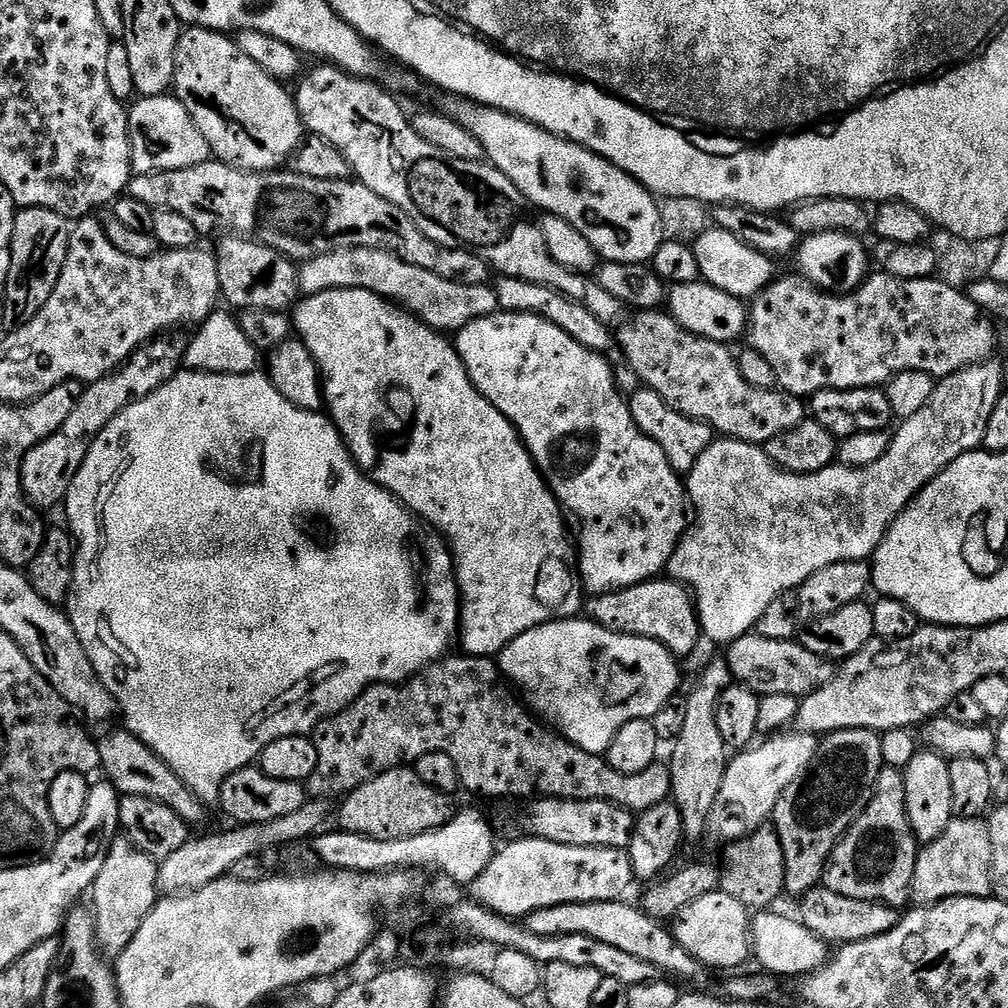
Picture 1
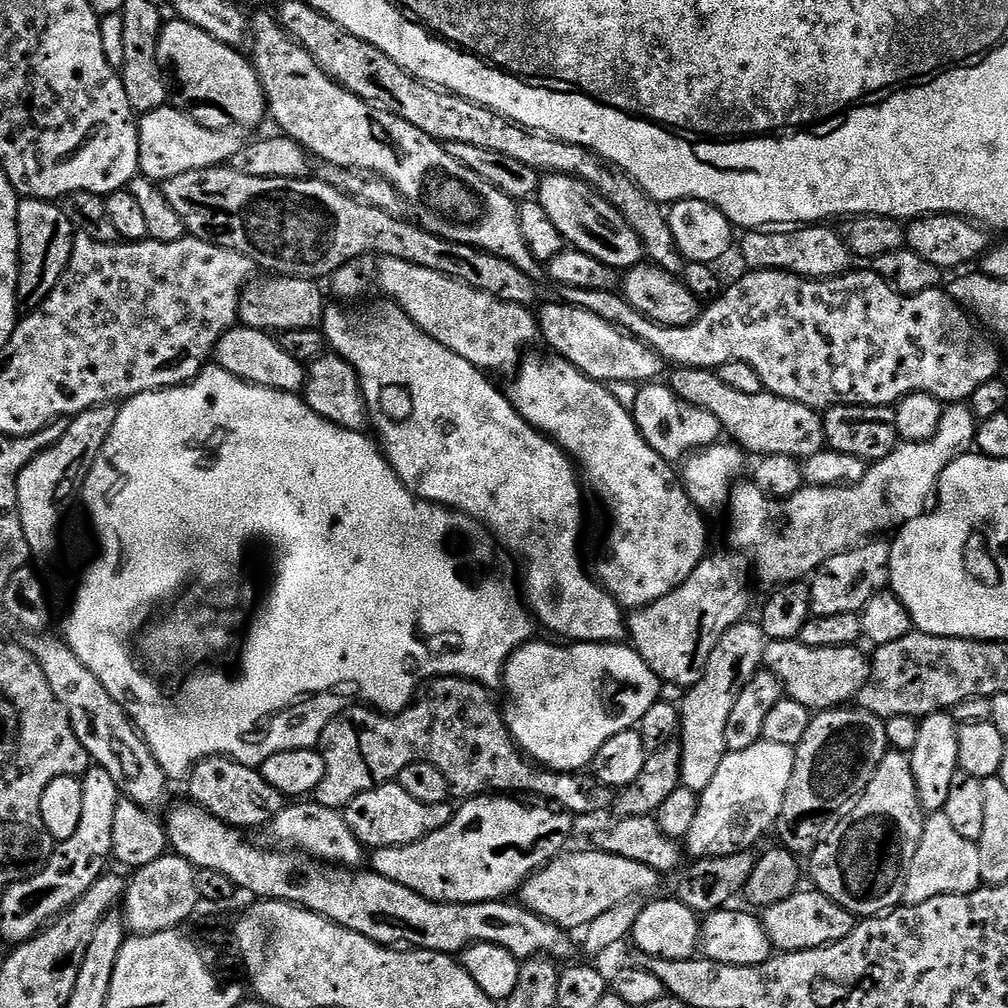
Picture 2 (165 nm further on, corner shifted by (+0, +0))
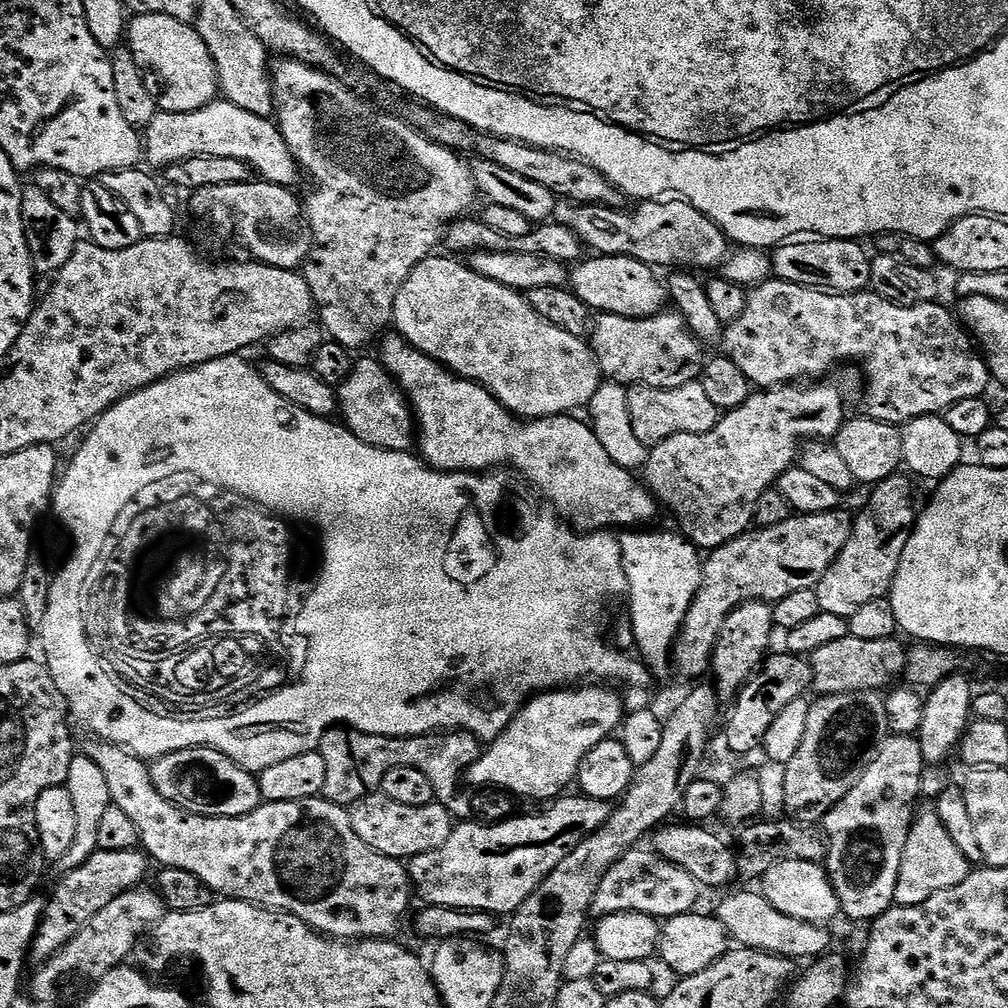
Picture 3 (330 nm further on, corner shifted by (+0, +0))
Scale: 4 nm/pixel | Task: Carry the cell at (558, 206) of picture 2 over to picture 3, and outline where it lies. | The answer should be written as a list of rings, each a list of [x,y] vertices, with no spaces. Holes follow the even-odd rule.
[[[664,198],[640,202],[637,208],[627,216],[627,211],[606,208],[599,204],[582,204],[577,206],[572,202],[560,202],[556,206],[555,223],[566,226],[578,234],[578,238],[593,253],[602,256],[629,256],[640,260],[643,264],[659,266],[659,264],[676,264],[679,260],[686,263],[700,264],[708,260],[716,252],[716,239],[721,239],[722,233],[716,223],[704,216],[694,205],[680,198]]]

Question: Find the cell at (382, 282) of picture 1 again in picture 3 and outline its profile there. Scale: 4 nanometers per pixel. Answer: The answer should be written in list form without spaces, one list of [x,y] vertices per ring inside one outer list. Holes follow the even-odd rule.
[[[433,254],[425,258],[406,278],[394,302],[394,328],[422,354],[434,358],[449,372],[473,380],[496,397],[499,404],[514,416],[525,420],[541,420],[547,416],[575,413],[597,399],[602,373],[596,355],[581,337],[566,334],[558,326],[546,322],[530,306],[527,295],[515,292],[490,278],[482,278],[467,263],[451,255]]]

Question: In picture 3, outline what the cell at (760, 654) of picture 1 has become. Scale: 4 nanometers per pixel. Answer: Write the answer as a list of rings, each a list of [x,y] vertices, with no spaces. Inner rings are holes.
[[[849,635],[838,642],[829,642],[827,646],[814,650],[810,663],[815,691],[818,690],[820,696],[833,696],[871,688],[887,689],[889,685],[896,682],[891,680],[901,679],[904,666],[908,661],[905,645],[900,645],[898,641],[899,639],[896,638],[878,638],[866,642],[866,638],[854,638]]]

